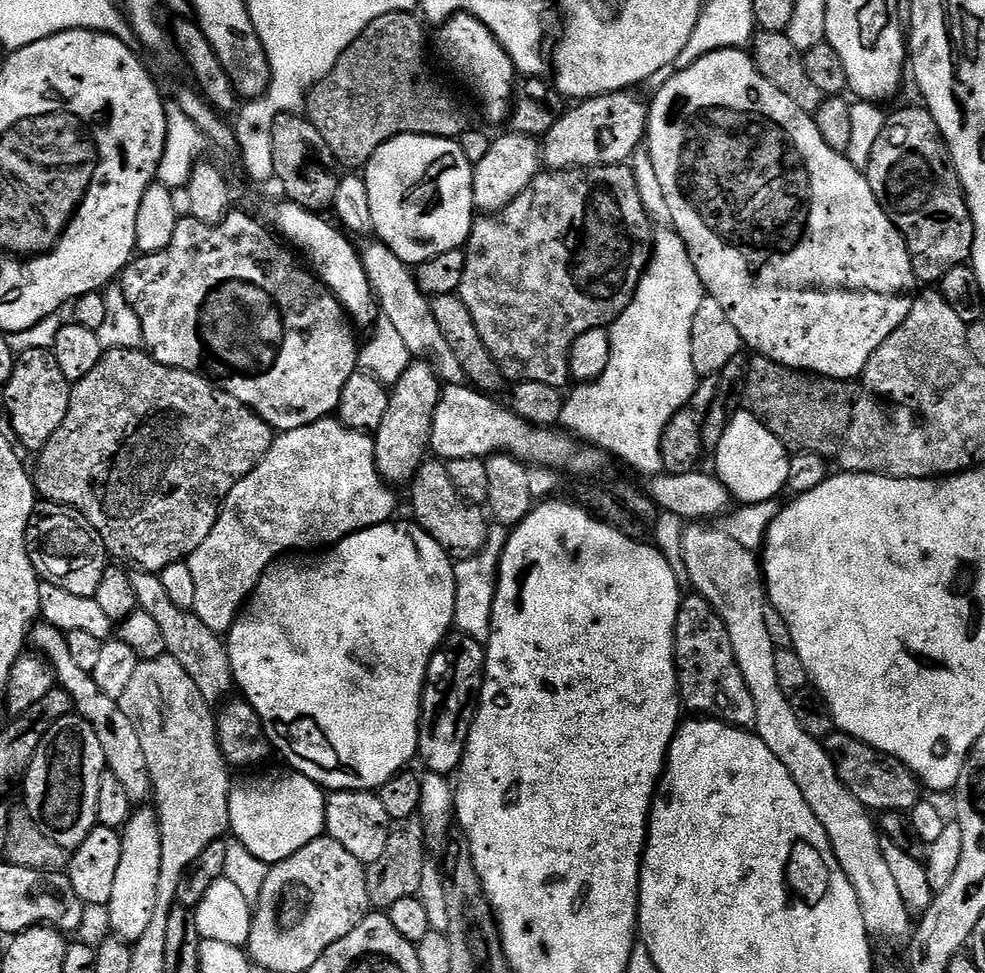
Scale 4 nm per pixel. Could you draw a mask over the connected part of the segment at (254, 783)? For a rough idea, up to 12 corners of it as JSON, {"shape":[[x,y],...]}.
{"shape":[[301,772],[237,779],[228,827],[269,866],[325,835]]}

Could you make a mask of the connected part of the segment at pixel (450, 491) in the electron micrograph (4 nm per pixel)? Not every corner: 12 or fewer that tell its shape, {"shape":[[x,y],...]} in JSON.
{"shape":[[425,459],[412,512],[457,561],[487,544],[483,507],[463,500],[447,463]]}

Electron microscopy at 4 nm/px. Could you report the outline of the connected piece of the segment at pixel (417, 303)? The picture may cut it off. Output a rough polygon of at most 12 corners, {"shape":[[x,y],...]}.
{"shape":[[379,242],[361,247],[379,311],[445,385],[465,383],[415,271]]}

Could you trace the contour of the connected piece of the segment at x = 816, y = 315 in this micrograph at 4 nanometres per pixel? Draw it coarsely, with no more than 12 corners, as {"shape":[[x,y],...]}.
{"shape":[[747,51],[673,71],[646,151],[755,355],[849,382],[912,259]]}

